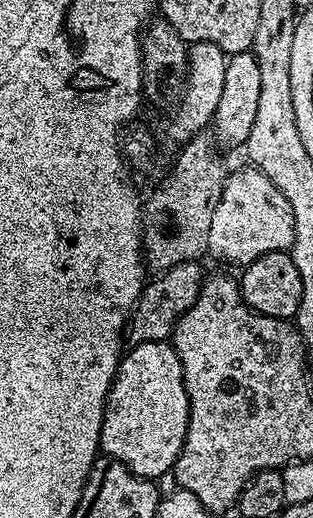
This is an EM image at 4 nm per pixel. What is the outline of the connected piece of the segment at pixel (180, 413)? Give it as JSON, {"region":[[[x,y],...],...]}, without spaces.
{"region":[[[145,341],[131,347],[120,359],[120,366],[104,402],[104,419],[100,429],[100,448],[107,457],[126,464],[139,478],[159,480],[175,467],[188,427],[188,397],[182,376],[182,364],[171,341]]]}

